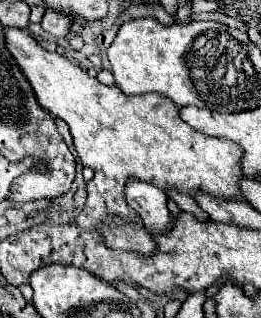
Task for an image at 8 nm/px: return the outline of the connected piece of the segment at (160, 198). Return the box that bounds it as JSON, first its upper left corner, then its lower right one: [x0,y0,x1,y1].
[125,178,169,230]

